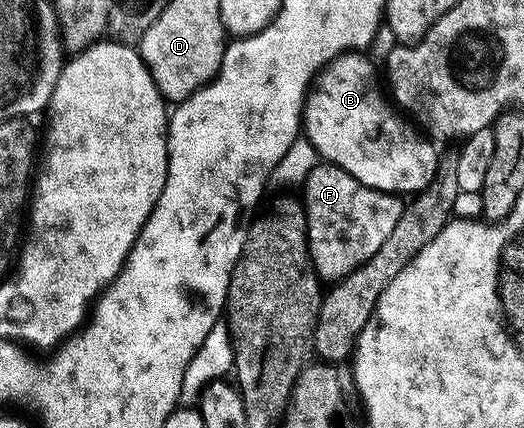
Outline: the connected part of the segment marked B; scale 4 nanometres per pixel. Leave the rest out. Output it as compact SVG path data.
M359 53L341 54L338 58L332 59L319 73L310 88L307 102L303 108L301 123L305 128L306 139L312 143L318 154L326 162L335 163L353 177L357 177L357 181L361 181L373 189L392 193L404 193L403 191L418 193L424 191L434 182L435 171L439 167L440 156L435 155L436 144L430 138L420 134L392 106L381 87L381 92L379 92L379 87L375 84L375 71L371 68L371 65L373 65L372 60L367 57L362 59L361 56L362 54Z

